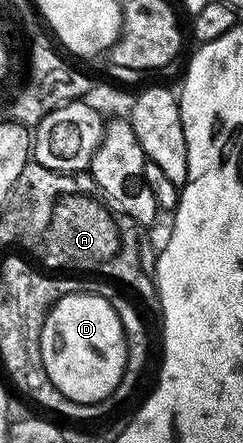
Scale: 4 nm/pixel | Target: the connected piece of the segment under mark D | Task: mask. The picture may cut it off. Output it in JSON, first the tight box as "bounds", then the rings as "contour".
{"bounds":[40,292,128,406],"contour":[[[73,292],[63,296],[57,304],[48,310],[48,317],[42,326],[40,335],[40,353],[42,366],[54,382],[54,386],[63,396],[70,398],[73,405],[87,406],[105,400],[124,377],[124,367],[128,364],[128,343],[124,340],[122,322],[114,314],[114,306],[106,302],[104,295],[95,296],[89,292]]]}

